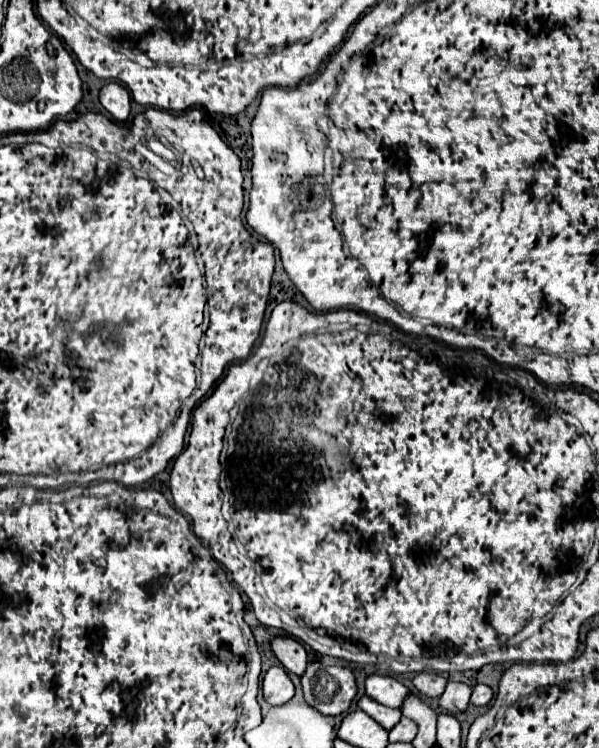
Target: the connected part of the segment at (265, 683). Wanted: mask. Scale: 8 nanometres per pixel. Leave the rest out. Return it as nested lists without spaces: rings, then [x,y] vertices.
[[[272,667],[262,679],[262,695],[270,705],[284,705],[294,697],[294,685],[282,667]]]

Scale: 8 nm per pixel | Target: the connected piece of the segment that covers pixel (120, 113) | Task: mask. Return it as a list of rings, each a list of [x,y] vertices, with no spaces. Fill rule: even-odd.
[[[108,83],[102,87],[100,103],[120,123],[124,123],[130,115],[130,93],[118,83]]]

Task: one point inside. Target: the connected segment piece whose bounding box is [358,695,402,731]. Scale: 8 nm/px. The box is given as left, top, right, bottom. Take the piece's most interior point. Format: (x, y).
(384, 716)

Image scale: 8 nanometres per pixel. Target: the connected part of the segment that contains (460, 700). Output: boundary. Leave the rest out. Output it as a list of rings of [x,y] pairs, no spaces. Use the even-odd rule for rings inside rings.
[[[452,681],[446,685],[446,691],[440,695],[438,703],[446,713],[456,715],[468,707],[470,693],[472,693],[472,689],[466,683],[454,683]]]

